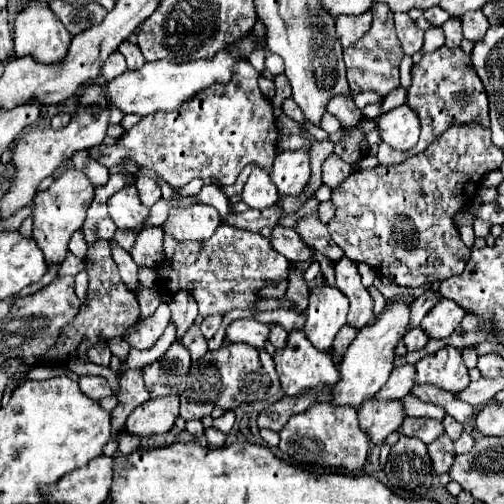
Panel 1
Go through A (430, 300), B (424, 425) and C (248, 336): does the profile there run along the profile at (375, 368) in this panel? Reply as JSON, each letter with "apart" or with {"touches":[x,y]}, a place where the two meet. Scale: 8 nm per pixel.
{"A":{"touches":[409,317]},"B":"apart","C":"apart"}

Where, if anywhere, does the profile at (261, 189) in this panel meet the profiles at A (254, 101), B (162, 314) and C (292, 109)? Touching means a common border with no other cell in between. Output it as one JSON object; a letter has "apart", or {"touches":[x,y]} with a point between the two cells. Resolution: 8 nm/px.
{"A":{"touches":[262,168]},"B":"apart","C":"apart"}

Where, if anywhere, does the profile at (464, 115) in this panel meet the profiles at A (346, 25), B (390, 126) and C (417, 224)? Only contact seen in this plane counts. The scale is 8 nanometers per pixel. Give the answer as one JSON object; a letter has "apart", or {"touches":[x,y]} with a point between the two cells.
{"A":"apart","B":{"touches":[419,124]},"C":{"touches":[439,135]}}

